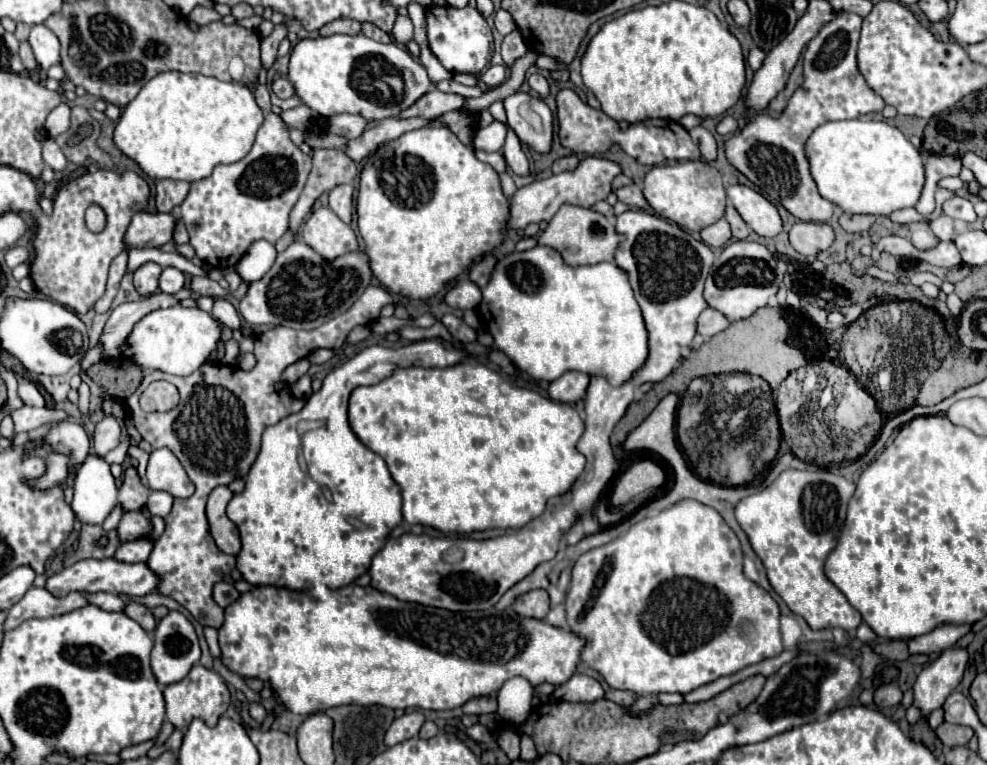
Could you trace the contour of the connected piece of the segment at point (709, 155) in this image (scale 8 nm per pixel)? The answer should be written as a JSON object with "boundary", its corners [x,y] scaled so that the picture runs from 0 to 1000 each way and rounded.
{"boundary":[[[704,166],[704,169],[700,169],[698,174],[700,174],[702,187],[708,192],[712,208],[714,208],[716,213],[724,210],[724,208],[726,208],[726,187],[724,187],[722,176],[720,176],[714,166]]]}

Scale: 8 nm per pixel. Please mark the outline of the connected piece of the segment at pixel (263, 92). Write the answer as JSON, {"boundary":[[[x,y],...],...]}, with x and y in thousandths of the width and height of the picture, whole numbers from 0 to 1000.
{"boundary":[[[265,88],[261,101],[262,111],[257,119],[257,125],[260,136],[262,137],[262,140],[264,140],[265,145],[267,148],[273,148],[276,142],[276,136],[270,98],[270,90]]]}

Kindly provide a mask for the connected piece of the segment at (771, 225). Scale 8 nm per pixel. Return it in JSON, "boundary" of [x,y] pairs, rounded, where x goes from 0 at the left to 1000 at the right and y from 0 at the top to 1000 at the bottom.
{"boundary":[[[757,242],[737,244],[737,258],[753,284],[753,289],[773,310],[785,310],[791,305],[793,292],[787,271],[777,263],[771,252]]]}

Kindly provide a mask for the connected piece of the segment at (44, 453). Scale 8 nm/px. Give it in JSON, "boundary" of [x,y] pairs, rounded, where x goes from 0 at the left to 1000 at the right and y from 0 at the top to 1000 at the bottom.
{"boundary":[[[46,576],[42,579],[31,579],[31,587],[25,592],[25,597],[42,597],[48,608],[46,618],[42,624],[35,624],[35,626],[23,626],[31,639],[37,639],[37,642],[52,642],[56,637],[64,637],[70,626],[70,608],[68,603],[72,600],[72,595],[64,595],[64,592],[58,592],[54,590],[54,584]]]}

